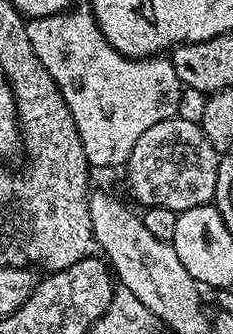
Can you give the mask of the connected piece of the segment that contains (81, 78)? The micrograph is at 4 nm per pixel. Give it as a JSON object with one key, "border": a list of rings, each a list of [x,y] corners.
{"border":[[[54,18],[30,20],[26,26],[28,42],[32,42],[36,58],[44,62],[44,70],[52,76],[72,114],[91,169],[125,165],[140,134],[156,122],[176,115],[188,122],[202,122],[207,95],[184,87],[170,59],[154,64],[158,62],[121,56],[103,43],[90,44],[88,33],[65,32],[58,23]]]}

